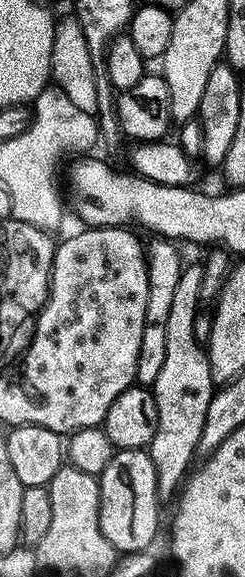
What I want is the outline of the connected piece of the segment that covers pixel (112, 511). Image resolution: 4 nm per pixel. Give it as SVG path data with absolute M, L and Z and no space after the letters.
M129 448L116 451L113 462L98 477L101 490L101 530L116 553L130 554L154 549L159 536L159 472L150 451Z

